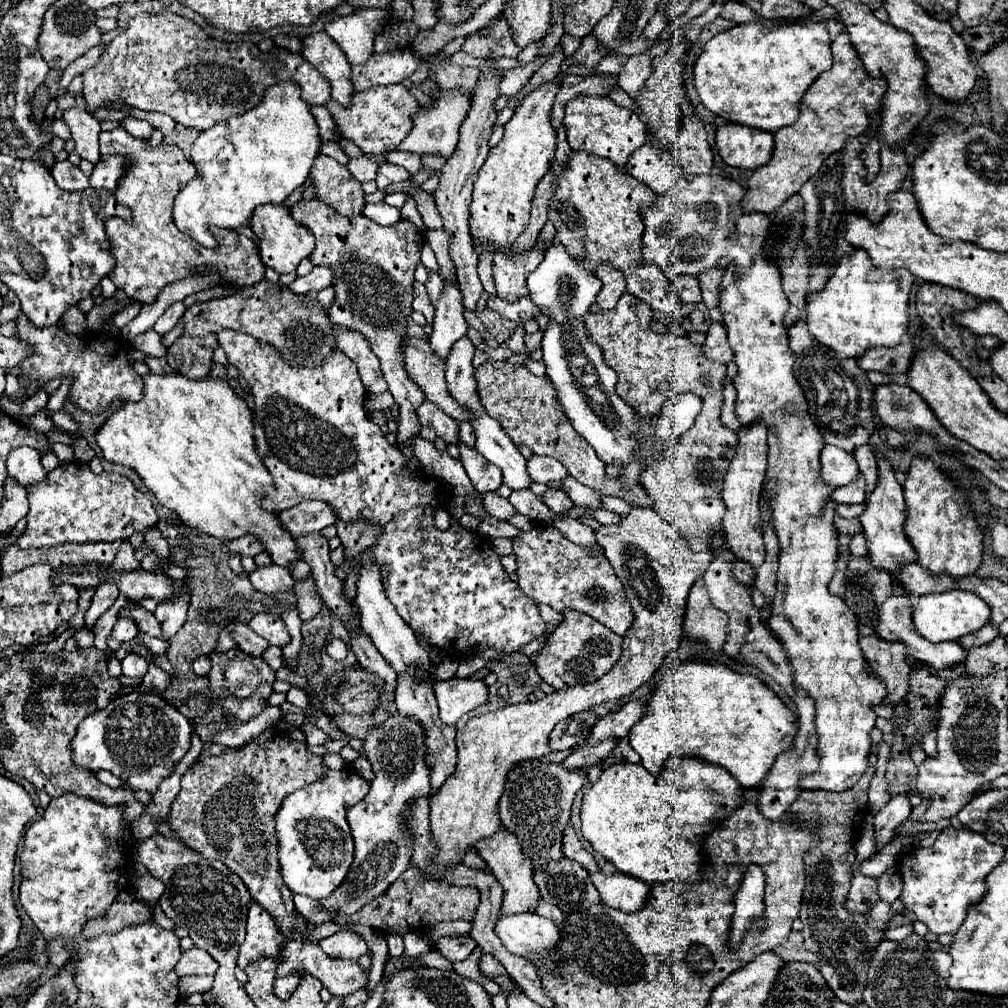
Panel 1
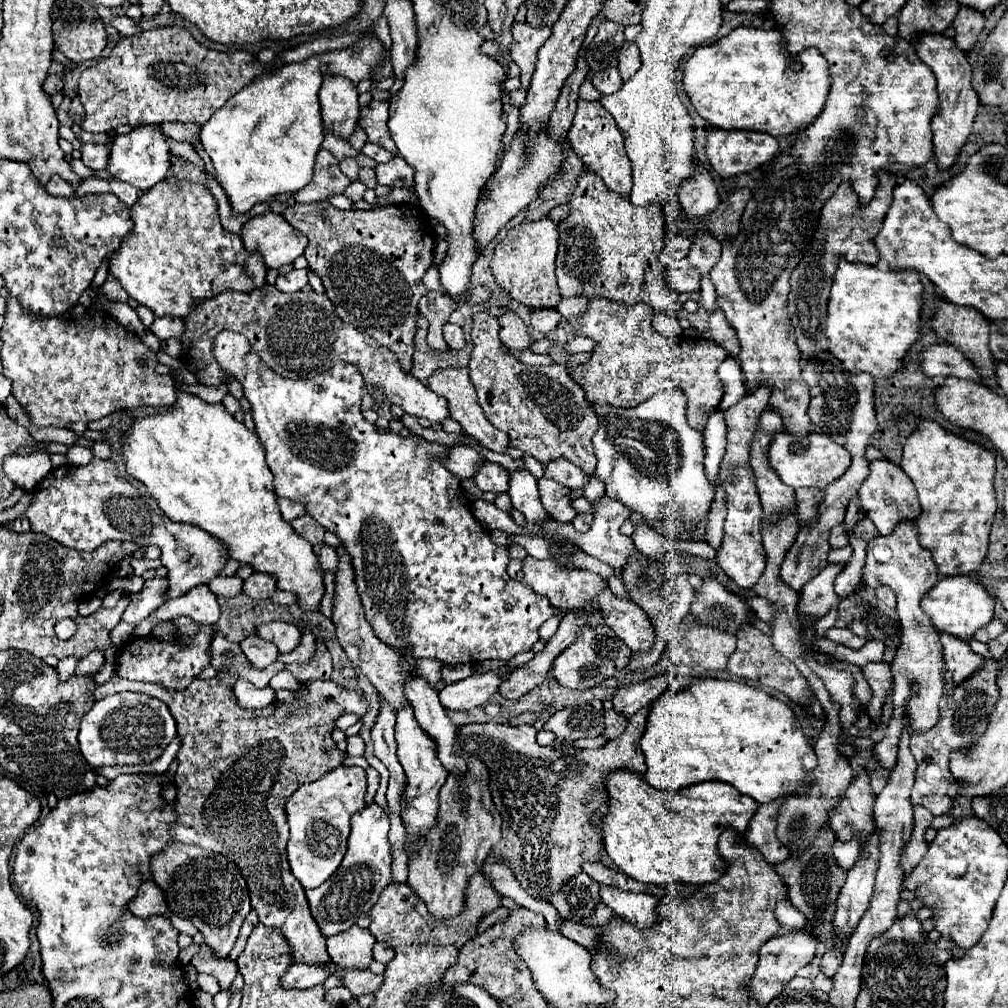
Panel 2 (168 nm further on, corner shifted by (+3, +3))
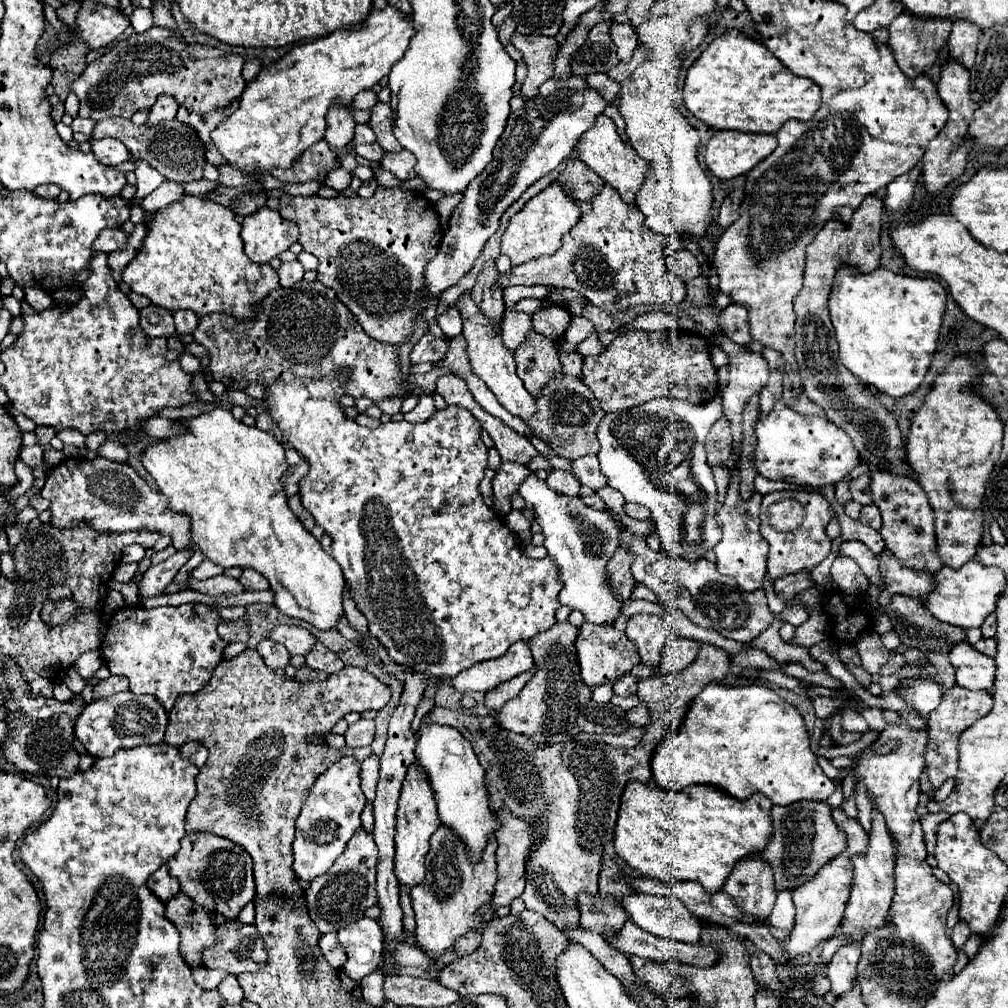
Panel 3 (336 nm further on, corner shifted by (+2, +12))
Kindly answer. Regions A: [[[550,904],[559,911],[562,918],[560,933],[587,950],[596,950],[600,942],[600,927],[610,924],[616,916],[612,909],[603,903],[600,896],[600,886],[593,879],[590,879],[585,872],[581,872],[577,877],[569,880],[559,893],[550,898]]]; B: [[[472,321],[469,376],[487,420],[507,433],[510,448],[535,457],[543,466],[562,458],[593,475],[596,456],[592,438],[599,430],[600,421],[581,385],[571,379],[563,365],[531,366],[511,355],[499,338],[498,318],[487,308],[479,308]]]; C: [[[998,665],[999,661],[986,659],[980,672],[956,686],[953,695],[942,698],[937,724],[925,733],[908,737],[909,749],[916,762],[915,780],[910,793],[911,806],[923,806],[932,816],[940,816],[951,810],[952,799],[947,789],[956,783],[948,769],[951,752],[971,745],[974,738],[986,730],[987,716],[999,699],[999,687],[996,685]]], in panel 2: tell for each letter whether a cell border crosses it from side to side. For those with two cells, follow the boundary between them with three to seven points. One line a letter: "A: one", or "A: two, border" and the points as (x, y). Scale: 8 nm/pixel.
A: two, border (562, 920), (567, 918), (583, 925), (599, 928)
B: one
C: one

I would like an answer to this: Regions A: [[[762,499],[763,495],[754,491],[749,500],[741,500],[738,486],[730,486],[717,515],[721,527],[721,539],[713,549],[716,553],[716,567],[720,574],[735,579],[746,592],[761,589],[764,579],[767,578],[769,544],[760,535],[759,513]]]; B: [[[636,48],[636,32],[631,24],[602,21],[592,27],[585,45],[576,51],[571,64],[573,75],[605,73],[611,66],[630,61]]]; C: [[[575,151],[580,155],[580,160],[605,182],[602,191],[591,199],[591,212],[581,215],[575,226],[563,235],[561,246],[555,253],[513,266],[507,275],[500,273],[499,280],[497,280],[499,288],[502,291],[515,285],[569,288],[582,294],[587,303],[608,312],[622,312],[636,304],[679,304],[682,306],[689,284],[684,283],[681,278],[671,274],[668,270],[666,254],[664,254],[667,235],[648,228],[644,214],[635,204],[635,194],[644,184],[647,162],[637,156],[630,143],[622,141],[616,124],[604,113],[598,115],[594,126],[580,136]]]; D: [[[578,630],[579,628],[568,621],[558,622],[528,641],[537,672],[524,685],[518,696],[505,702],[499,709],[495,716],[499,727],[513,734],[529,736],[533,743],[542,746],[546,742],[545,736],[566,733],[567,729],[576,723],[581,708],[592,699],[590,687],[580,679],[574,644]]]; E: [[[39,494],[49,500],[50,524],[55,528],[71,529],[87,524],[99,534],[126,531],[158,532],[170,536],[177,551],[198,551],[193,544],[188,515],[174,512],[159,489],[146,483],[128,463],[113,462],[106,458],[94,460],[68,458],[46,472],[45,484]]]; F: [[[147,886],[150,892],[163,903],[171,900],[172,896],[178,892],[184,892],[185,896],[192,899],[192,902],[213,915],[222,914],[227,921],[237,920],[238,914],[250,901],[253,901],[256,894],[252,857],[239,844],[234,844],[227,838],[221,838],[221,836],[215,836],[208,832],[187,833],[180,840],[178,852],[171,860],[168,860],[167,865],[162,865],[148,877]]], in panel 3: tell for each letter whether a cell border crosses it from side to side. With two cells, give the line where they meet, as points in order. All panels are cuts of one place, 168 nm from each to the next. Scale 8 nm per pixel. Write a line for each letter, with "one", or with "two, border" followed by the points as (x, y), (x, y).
A: one
B: two, border (613, 21), (608, 29), (608, 35), (615, 46), (615, 54), (620, 63)
C: two, border (605, 183), (611, 185), (625, 201), (634, 204)
D: one
E: one
F: two, border (167, 865), (169, 873), (177, 879), (181, 890)

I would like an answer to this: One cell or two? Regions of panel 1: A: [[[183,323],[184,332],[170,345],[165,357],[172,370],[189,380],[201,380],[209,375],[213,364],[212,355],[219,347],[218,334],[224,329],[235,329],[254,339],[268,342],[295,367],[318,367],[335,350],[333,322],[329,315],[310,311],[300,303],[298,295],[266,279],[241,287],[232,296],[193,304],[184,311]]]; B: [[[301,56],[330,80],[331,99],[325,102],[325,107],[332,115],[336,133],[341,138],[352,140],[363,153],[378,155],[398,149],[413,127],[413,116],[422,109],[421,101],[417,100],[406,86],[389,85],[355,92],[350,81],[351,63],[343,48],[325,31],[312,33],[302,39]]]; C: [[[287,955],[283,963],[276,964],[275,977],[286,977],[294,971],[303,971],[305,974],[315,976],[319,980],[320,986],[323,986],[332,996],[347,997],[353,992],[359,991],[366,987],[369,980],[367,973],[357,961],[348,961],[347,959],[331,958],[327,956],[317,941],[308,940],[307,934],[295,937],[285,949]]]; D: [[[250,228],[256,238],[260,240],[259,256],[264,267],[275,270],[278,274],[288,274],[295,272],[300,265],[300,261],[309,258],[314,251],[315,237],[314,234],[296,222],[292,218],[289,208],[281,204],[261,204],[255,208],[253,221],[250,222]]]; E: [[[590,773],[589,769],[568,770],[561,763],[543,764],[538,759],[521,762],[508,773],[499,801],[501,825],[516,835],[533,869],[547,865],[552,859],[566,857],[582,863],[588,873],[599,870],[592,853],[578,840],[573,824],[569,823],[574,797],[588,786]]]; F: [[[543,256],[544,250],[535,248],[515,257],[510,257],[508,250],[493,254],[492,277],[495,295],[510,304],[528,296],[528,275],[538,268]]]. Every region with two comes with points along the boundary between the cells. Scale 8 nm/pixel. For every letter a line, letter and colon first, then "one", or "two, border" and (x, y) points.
A: one
B: two, border (355, 93), (350, 97), (350, 102), (345, 105), (335, 99), (331, 99)
C: one
D: one
E: two, border (569, 823), (563, 830), (561, 838), (561, 852), (564, 856)
F: one

